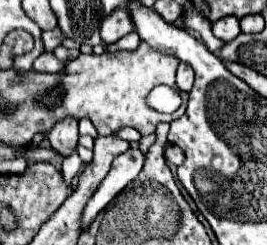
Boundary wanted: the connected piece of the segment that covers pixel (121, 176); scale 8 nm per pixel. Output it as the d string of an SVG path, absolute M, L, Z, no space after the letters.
M128 149L112 161L108 177L102 181L102 185L96 189L94 197L90 197L86 205L86 213L82 219L84 229L90 219L94 219L130 181L134 181L134 177L138 177L142 165L144 165L144 155L140 149Z

